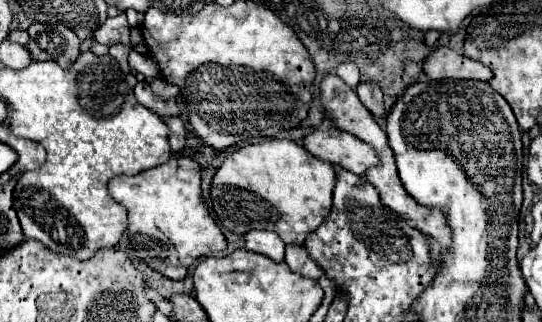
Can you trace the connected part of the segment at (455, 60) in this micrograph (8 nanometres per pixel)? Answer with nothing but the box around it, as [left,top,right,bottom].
[423,47,493,81]

